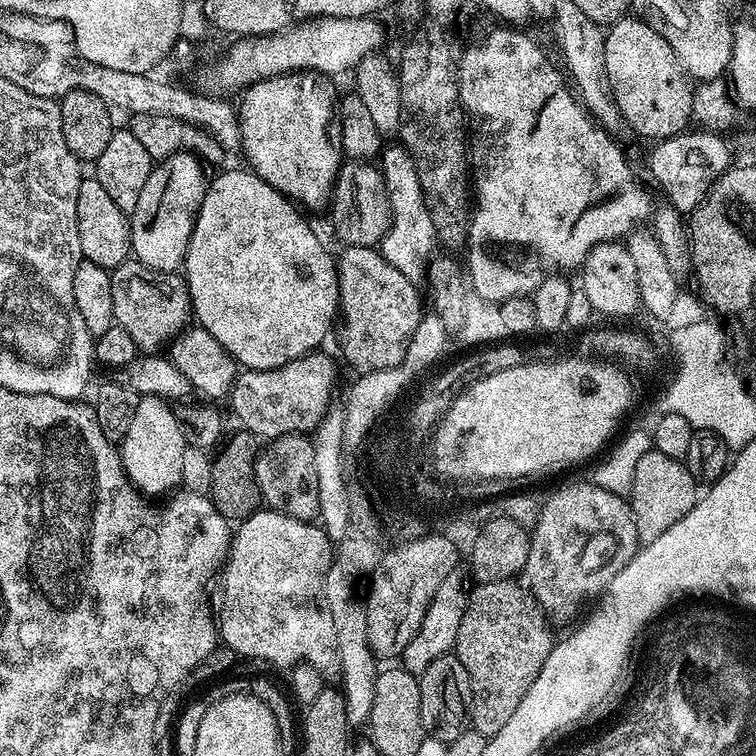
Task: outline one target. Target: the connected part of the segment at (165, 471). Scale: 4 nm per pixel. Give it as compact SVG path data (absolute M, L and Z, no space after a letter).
M141 396L138 410L134 410L134 418L130 421L130 430L126 430L124 439L118 444L124 473L132 479L136 488L152 498L171 493L182 478L186 429L174 408L172 412L172 408L169 401L160 400L157 396Z

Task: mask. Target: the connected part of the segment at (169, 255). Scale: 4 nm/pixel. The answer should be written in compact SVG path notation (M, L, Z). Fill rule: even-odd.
M176 152L153 167L138 206L130 213L132 221L131 255L147 268L159 272L175 272L184 263L184 255L194 230L198 210L204 201L210 180L204 177L205 165L191 152Z

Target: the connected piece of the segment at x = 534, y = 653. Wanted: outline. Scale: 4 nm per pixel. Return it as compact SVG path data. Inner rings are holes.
M510 579L476 584L473 589L468 592L468 605L462 614L462 626L458 626L454 654L458 662L466 666L468 675L468 719L471 731L491 738L498 734L498 730L502 730L502 726L506 726L514 710L518 710L518 702L526 698L526 690L534 686L534 678L538 678L552 649L554 635L540 605L528 595L523 583Z

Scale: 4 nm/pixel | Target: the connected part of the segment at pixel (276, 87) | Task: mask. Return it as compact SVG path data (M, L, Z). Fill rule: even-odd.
M285 72L282 76L259 80L243 89L239 97L240 147L248 159L247 167L274 190L278 190L301 209L329 207L332 187L340 173L340 121L338 119L338 91L322 72Z

